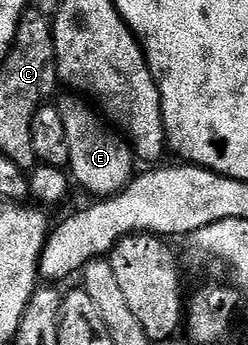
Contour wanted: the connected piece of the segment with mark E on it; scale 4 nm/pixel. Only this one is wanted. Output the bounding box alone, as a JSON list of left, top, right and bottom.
[58,94,138,197]

